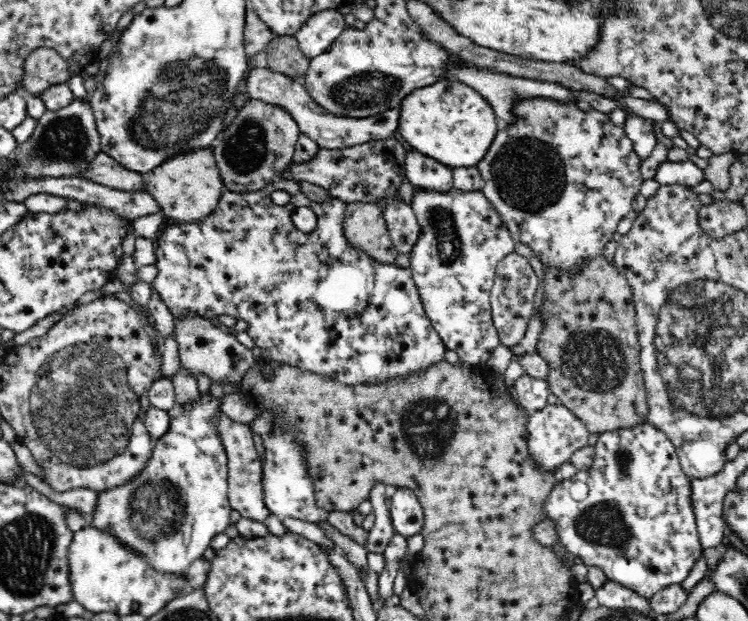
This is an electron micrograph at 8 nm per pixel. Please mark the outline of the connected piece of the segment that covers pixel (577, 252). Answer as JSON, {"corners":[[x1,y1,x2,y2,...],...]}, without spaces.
{"corners":[[545,96,524,98,522,102,514,104,512,111,514,111,514,121,508,125,501,124,491,145,487,148,486,154,476,164,483,178,482,194,494,206,495,212,510,230,510,237,515,243,522,243,530,247,536,256,539,256,542,267,560,269,574,277,586,260,591,260,590,256,603,256,602,253,606,245,614,239,618,223,623,218,630,217,630,211,633,210,632,201,635,200,634,197,640,192,640,186,644,182,640,173,640,164,643,160,636,154,632,140,625,133,625,127,614,125,608,113,602,113,595,109,584,112,577,107,575,101,560,102]]}

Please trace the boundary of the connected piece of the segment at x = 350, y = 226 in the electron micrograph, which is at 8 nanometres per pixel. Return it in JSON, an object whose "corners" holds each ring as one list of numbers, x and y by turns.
{"corners":[[348,203,343,228,351,247,378,263,395,264,399,251,390,237,381,203]]}

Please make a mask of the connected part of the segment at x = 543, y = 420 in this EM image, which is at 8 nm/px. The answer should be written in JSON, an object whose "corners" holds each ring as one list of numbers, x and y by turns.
{"corners":[[547,403,544,408,534,411,529,415,525,427,529,455,541,472,554,472,554,470,557,472,562,464,570,460,574,452,589,445,589,430,586,425,569,408,564,407,562,403]]}

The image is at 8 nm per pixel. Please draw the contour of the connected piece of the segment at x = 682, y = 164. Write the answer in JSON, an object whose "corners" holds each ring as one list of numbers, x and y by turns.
{"corners":[[689,160,664,161,656,170,654,179,661,185,682,185,692,187,705,180,704,170]]}

